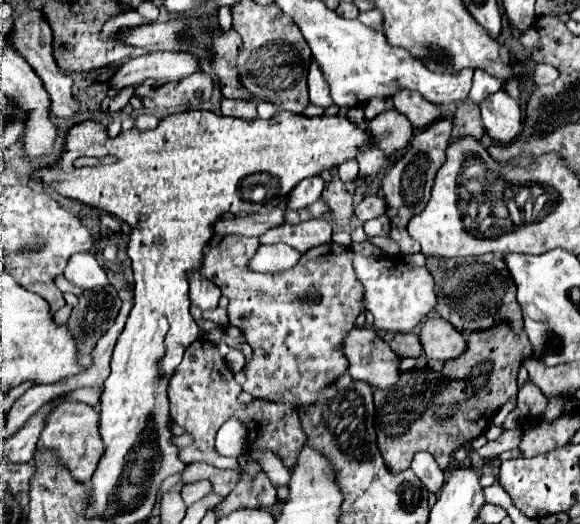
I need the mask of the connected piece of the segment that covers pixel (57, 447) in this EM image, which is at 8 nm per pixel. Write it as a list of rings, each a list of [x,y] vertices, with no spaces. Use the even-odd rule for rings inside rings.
[[[63,402],[45,418],[45,428],[39,436],[37,452],[45,452],[45,450],[57,452],[61,464],[73,474],[73,478],[77,482],[87,482],[103,454],[97,422],[99,422],[99,414],[91,406],[83,402]]]

